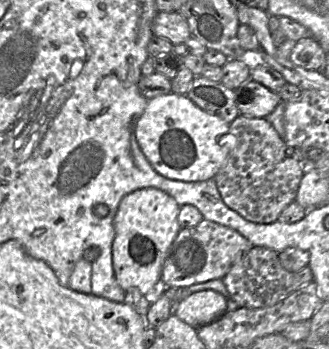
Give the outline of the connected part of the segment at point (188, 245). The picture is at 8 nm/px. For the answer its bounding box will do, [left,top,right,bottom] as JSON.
[160,219,253,288]

